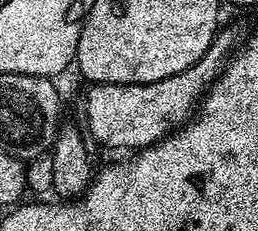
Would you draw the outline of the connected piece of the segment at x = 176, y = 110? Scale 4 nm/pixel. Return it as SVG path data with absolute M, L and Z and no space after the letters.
M233 26L218 29L217 35L213 38L213 43L207 48L207 52L191 68L171 76L167 80L159 80L151 84L107 84L99 82L88 87L89 95L85 98L85 122L87 134L101 146L110 146L113 150L125 150L121 152L136 152L142 146L153 146L159 139L178 130L189 121L191 115L198 109L199 103L208 90L209 85L221 75L225 69L226 62L231 55L238 49L239 37L237 30Z

